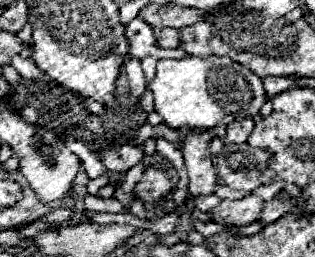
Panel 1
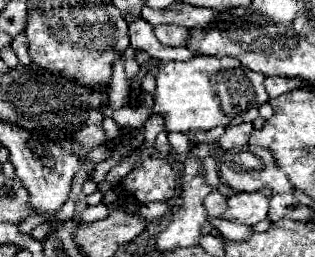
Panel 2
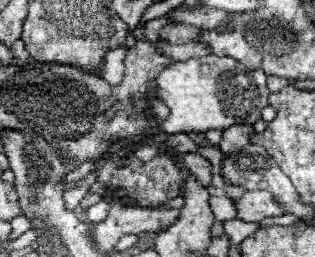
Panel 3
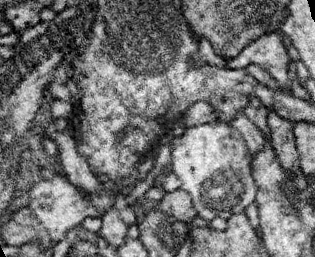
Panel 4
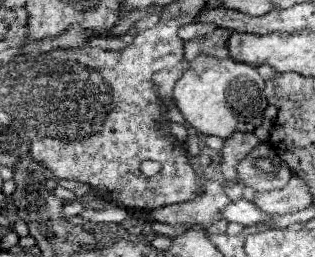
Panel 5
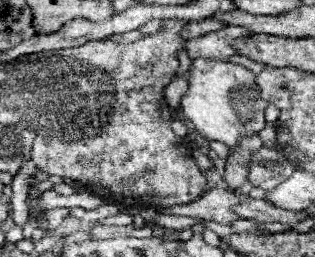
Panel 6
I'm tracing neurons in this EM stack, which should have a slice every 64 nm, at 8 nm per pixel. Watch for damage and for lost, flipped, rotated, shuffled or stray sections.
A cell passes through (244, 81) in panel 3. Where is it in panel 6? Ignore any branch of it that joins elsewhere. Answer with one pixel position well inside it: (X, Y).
(223, 102)

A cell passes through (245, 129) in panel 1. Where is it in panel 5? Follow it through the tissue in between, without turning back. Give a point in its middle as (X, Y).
(242, 144)

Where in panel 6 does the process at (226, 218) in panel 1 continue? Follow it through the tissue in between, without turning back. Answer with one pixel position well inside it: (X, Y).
(296, 194)

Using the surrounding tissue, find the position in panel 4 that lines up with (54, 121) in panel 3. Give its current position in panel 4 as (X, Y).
(122, 31)

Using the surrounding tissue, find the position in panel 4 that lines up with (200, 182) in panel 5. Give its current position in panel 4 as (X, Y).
(126, 189)

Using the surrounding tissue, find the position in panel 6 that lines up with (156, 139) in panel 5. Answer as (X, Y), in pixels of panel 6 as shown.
(156, 139)

